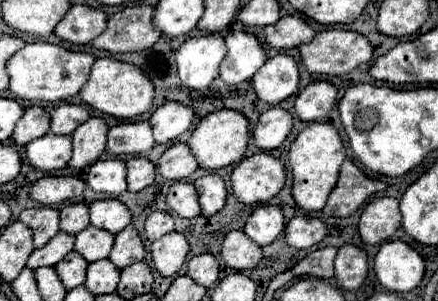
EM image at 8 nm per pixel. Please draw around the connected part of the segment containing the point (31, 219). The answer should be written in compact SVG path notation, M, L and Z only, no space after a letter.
M53 207L25 209L21 211L19 221L27 223L33 229L35 247L47 245L47 241L59 233L59 211Z

